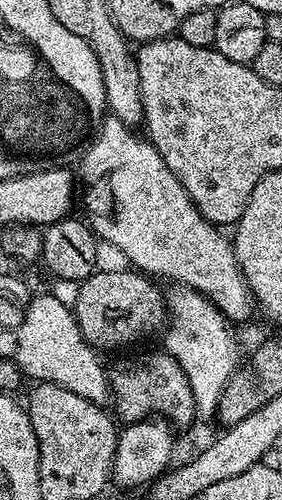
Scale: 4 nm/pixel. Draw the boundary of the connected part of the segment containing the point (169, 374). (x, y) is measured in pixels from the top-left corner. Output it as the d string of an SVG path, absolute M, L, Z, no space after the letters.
M159 350L152 354L139 354L136 358L123 358L115 367L110 367L114 413L120 419L123 417L122 421L127 424L158 416L170 422L172 427L187 426L196 421L192 389L175 356Z

